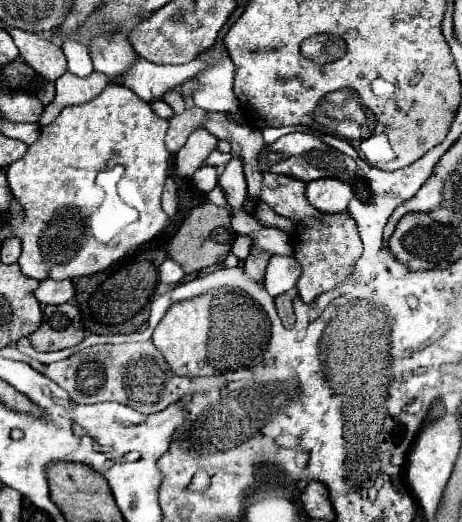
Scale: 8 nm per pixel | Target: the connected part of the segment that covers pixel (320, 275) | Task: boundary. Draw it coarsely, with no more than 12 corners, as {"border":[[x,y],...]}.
{"border":[[265,172],[260,200],[299,224],[291,242],[309,304],[363,252],[347,212],[323,214],[303,180]]}

